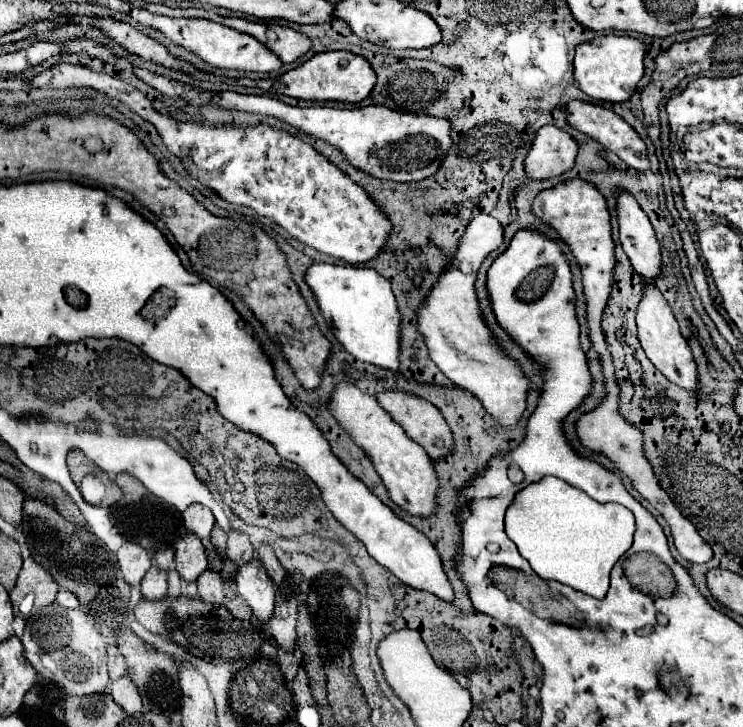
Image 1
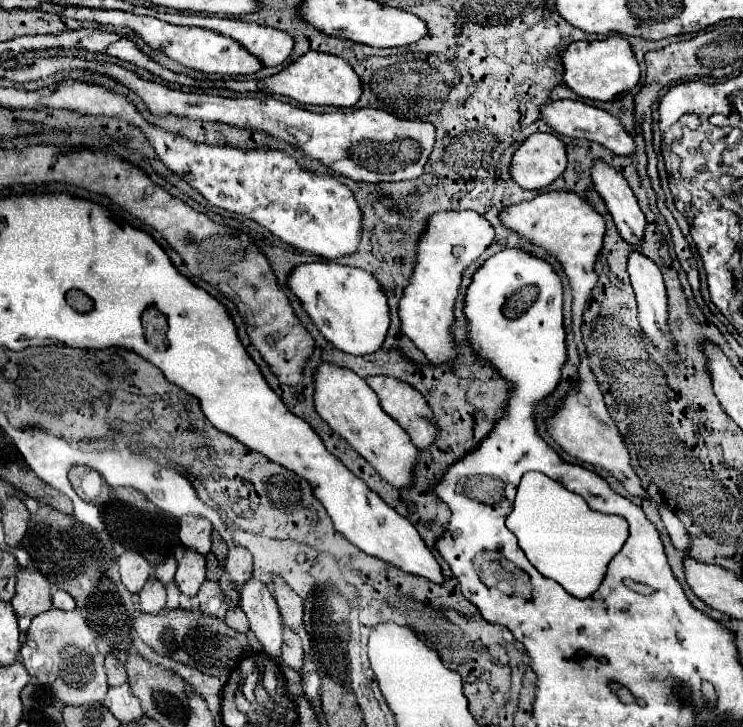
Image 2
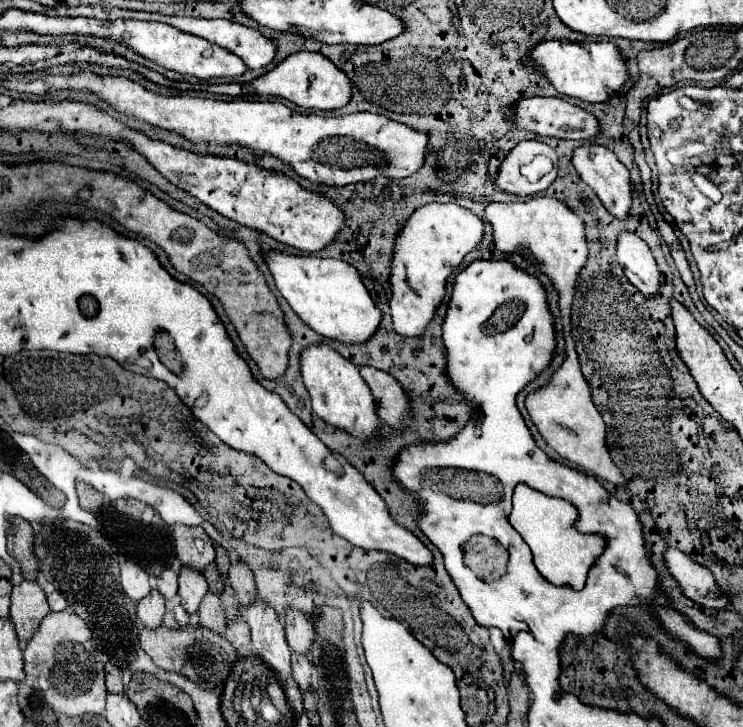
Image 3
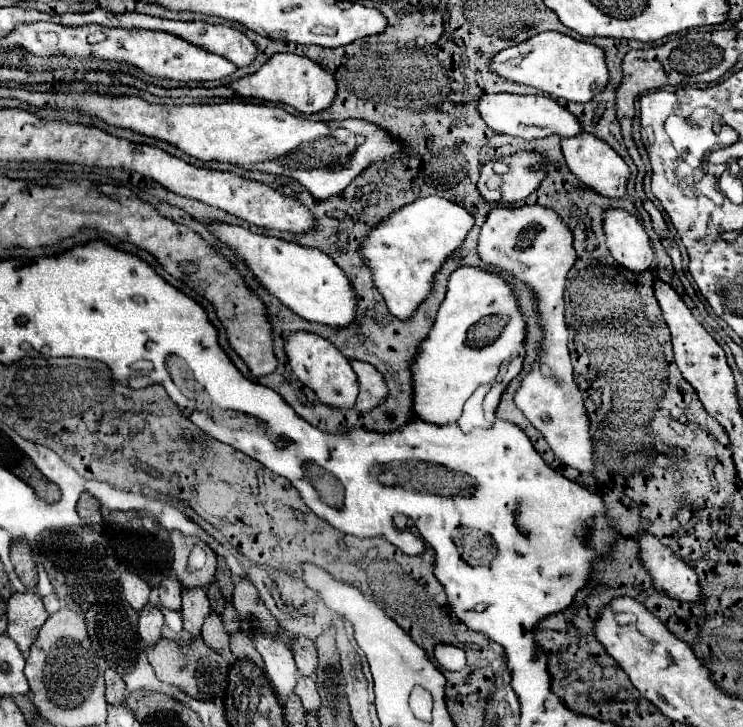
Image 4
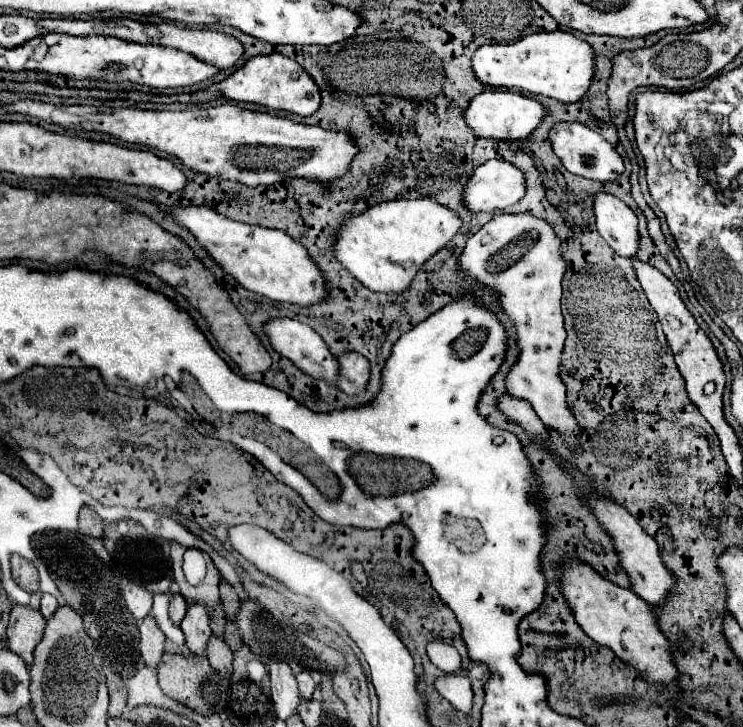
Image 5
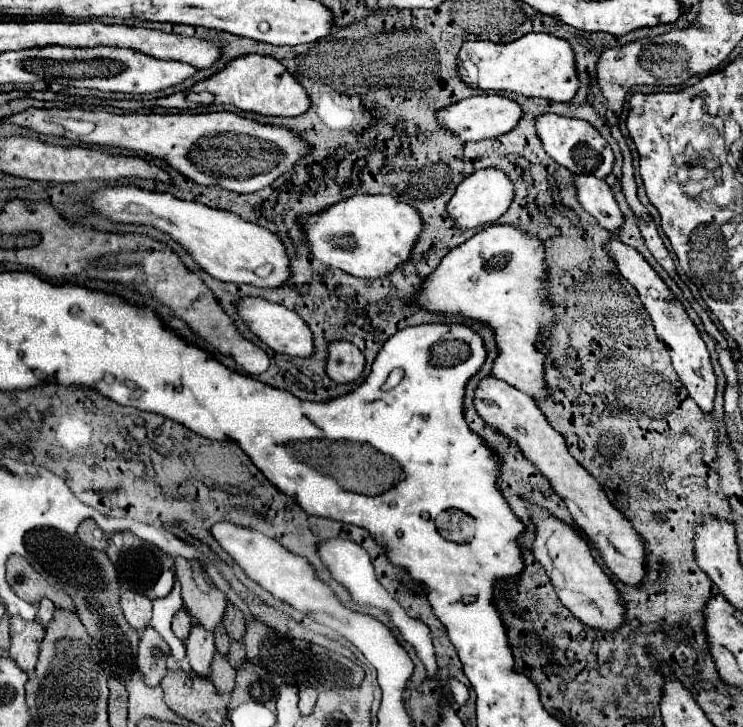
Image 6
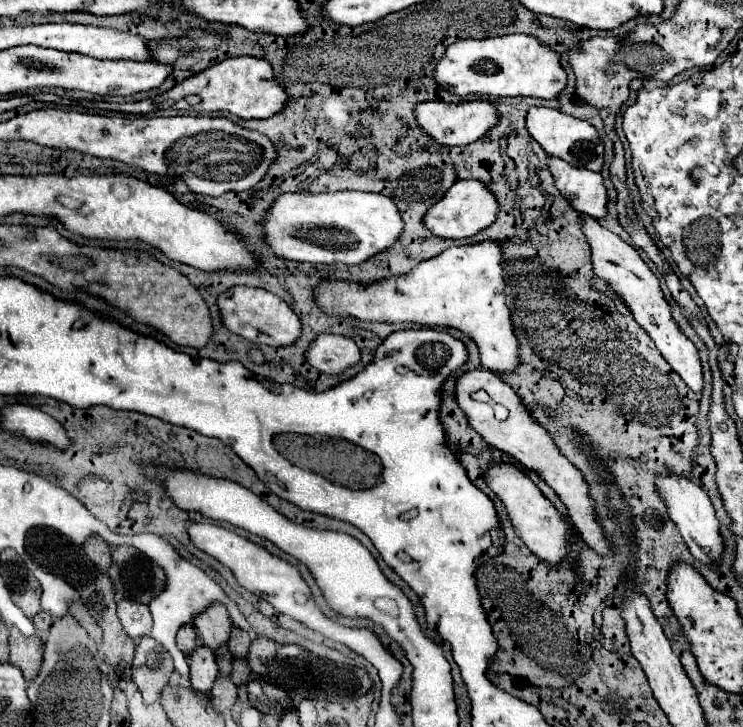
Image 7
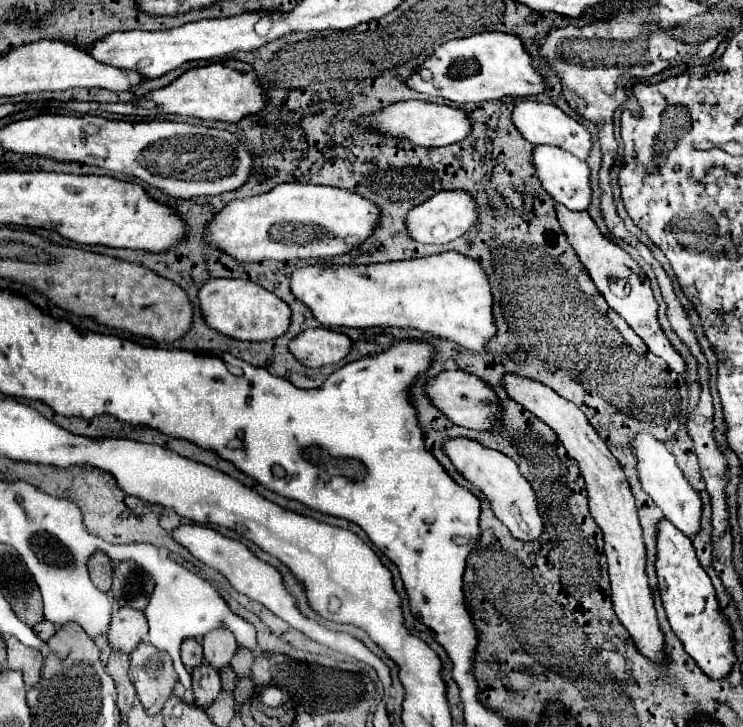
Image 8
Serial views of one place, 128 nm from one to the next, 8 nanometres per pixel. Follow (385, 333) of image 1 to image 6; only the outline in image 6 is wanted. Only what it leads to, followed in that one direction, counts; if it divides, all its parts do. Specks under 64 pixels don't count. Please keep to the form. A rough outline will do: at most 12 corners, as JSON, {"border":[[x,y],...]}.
{"border":[[136,186],[90,202],[170,234],[222,282],[290,280],[280,236],[234,212]]}

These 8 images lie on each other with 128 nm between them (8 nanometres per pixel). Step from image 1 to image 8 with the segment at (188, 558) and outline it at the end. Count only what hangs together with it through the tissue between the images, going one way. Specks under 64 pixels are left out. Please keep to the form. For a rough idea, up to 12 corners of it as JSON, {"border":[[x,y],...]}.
{"border":[[206,660],[192,670],[196,704],[206,708],[220,692],[220,674]]}

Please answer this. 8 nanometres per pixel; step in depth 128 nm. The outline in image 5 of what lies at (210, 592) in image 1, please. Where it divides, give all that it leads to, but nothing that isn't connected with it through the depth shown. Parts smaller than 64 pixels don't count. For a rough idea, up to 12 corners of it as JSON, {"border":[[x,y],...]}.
{"border":[[210,636],[206,656],[220,674],[232,674],[232,650]]}

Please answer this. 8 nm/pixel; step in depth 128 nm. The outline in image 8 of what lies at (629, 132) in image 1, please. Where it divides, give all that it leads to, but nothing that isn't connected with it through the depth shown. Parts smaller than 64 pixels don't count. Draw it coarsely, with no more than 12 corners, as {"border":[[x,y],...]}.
{"border":[[408,100],[360,118],[426,148],[472,132],[466,110]]}

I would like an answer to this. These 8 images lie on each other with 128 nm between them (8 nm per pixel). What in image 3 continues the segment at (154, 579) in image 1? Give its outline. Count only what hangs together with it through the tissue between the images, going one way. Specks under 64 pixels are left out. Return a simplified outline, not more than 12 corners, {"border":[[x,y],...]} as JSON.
{"border":[[152,590],[136,604],[144,626],[156,628],[164,616],[164,596]]}

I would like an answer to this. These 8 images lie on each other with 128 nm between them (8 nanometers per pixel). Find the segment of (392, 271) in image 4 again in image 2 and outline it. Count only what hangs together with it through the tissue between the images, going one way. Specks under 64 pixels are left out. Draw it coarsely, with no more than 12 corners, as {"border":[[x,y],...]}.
{"border":[[478,212],[430,216],[402,332],[452,364],[464,270],[494,242]]}

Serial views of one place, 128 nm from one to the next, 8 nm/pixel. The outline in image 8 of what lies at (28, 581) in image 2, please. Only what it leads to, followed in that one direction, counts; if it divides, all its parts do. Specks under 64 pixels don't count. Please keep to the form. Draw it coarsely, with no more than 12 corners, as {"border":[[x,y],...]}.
{"border":[[8,638],[10,670],[24,674],[26,688],[38,684],[42,652]]}

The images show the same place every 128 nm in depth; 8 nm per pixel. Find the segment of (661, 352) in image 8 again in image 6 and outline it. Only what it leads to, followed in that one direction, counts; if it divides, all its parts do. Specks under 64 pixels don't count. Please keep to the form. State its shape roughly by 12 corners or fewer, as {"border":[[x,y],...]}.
{"border":[[608,254],[632,282],[690,398],[714,414],[716,374],[694,322],[642,254]]}

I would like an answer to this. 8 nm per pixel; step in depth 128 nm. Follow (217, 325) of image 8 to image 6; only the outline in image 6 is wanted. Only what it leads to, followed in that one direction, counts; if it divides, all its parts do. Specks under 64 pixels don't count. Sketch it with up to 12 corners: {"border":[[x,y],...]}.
{"border":[[242,298],[238,312],[274,352],[314,354],[296,312],[264,298]]}

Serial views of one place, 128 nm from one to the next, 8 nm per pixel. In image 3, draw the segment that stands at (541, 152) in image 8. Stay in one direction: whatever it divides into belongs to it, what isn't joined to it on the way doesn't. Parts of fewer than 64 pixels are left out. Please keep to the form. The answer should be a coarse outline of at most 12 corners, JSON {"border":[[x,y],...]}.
{"border":[[636,232],[620,234],[616,256],[626,278],[654,298],[662,274]]}

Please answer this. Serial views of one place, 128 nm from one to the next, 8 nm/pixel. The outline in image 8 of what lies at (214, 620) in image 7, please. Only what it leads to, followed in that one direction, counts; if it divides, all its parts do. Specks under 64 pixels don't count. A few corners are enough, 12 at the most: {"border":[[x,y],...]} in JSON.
{"border":[[218,626],[202,640],[204,658],[216,668],[238,650],[232,632]]}

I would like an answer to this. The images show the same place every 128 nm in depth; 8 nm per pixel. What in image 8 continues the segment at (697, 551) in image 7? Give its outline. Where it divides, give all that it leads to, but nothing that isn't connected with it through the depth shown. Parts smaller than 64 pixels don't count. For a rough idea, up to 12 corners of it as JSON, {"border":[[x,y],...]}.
{"border":[[654,436],[632,438],[644,492],[688,538],[702,498]]}

